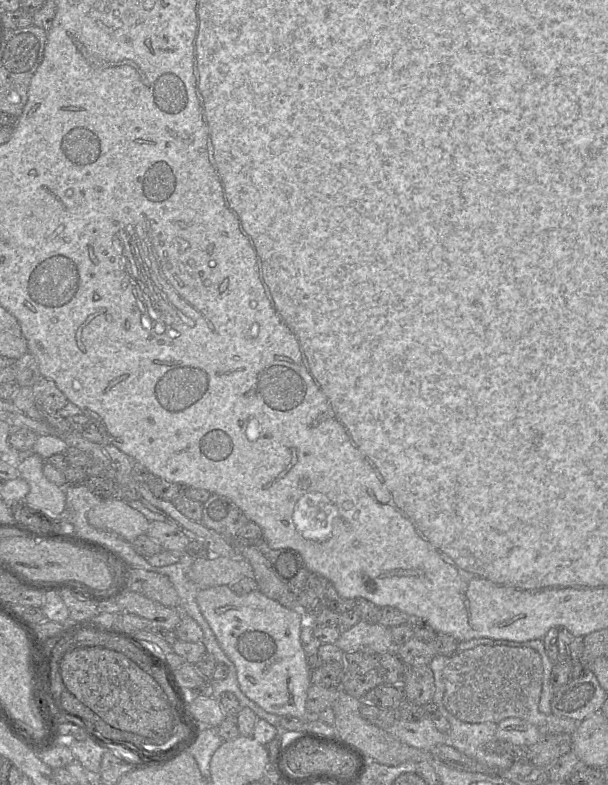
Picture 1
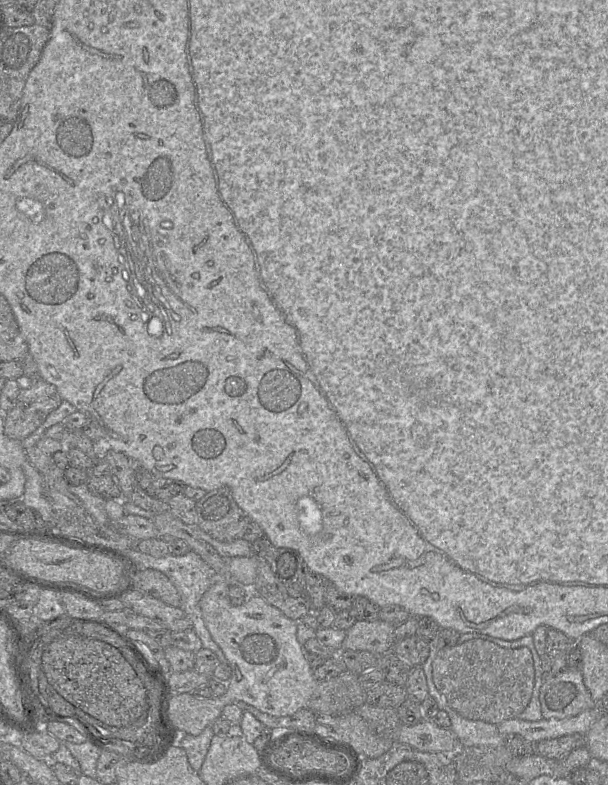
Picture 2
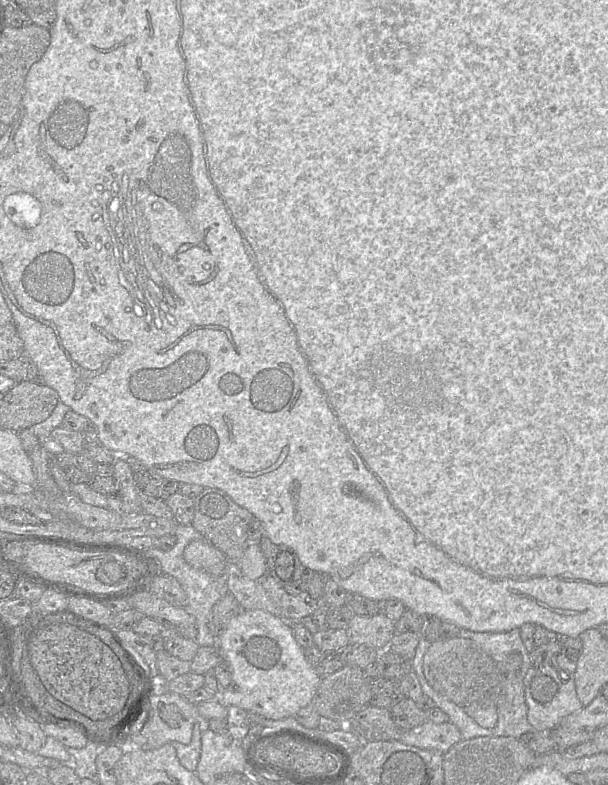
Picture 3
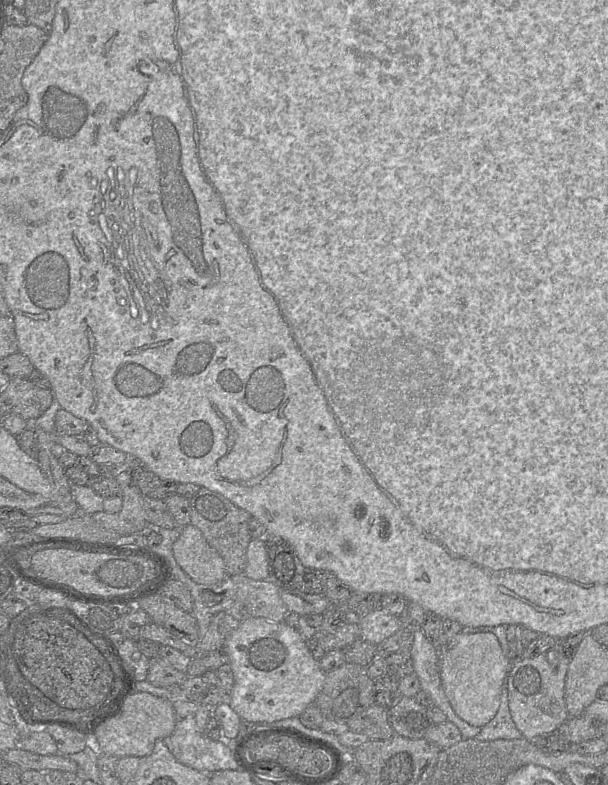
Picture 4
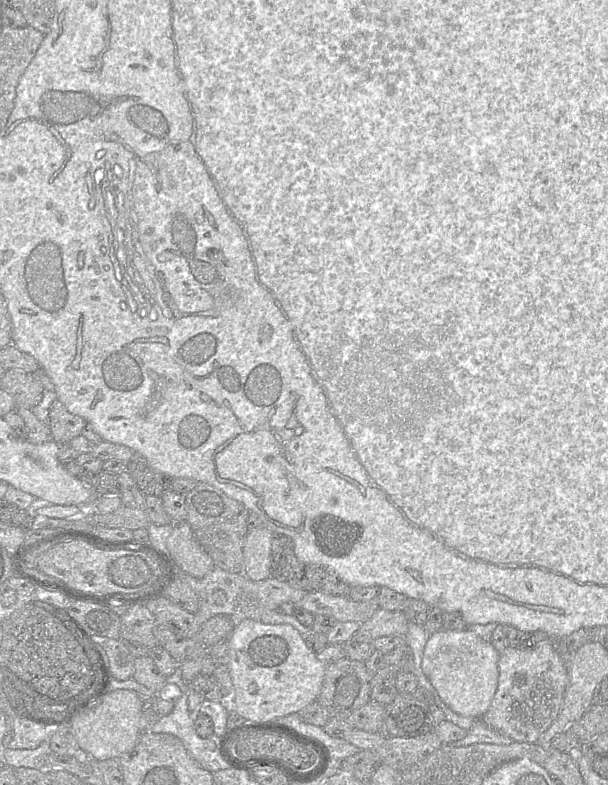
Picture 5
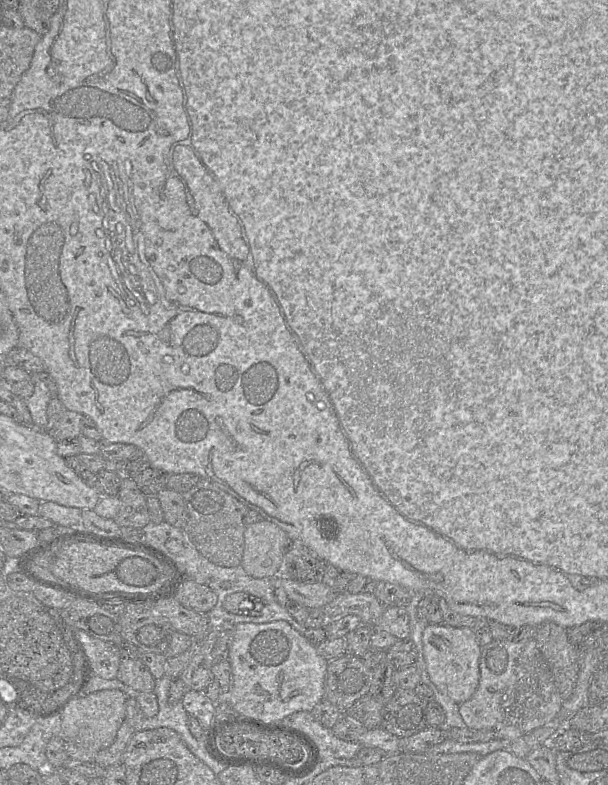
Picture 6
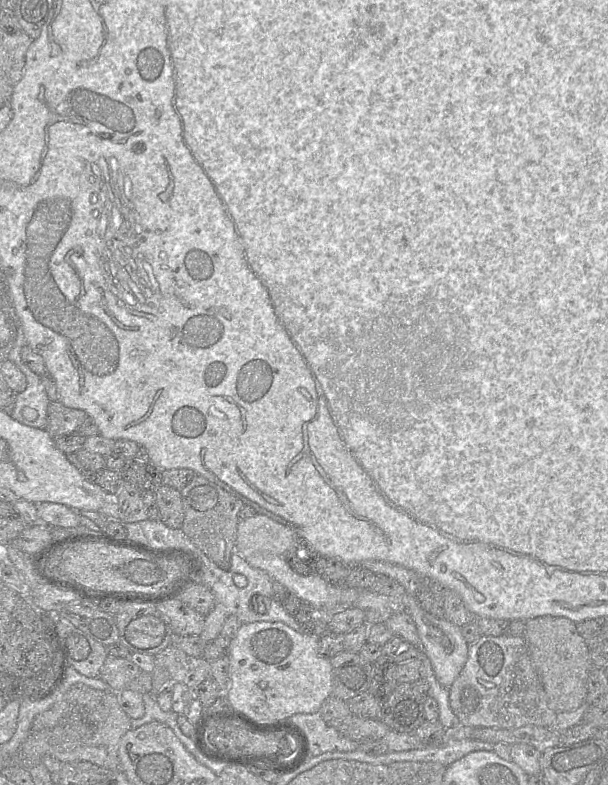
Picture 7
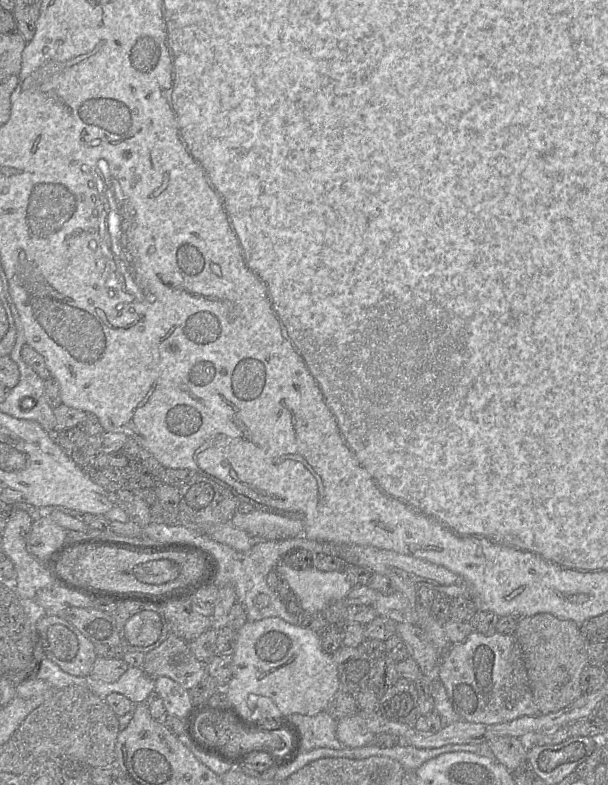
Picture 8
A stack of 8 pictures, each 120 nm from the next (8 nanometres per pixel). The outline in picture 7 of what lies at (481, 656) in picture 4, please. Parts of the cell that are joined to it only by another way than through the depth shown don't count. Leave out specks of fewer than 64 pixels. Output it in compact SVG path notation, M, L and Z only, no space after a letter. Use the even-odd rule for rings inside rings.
M405 593L402 597L404 610L412 617L420 639L420 649L431 663L438 682L449 689L462 671L468 657L469 645L461 632L461 627L445 618L436 618L420 607L417 595Z

